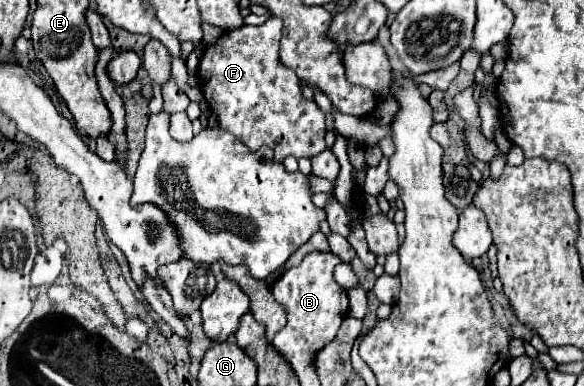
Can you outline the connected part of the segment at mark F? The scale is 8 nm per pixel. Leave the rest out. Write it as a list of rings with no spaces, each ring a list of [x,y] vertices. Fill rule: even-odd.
[[[268,17],[262,27],[242,25],[240,29],[224,31],[214,45],[204,47],[196,71],[198,85],[218,127],[238,137],[252,151],[268,145],[278,163],[288,155],[296,159],[314,157],[326,149],[324,113],[314,101],[304,99],[300,79],[282,65],[278,57],[280,33],[282,21],[278,17]]]

